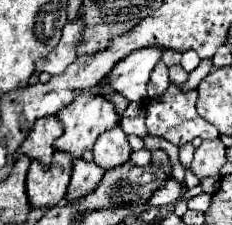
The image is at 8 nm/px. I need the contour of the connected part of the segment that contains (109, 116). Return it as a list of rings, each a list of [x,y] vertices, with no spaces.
[[[80,92],[72,104],[68,104],[64,110],[56,112],[56,118],[60,120],[64,134],[54,142],[54,150],[58,152],[66,152],[72,158],[82,158],[84,152],[92,150],[96,138],[100,134],[104,134],[104,130],[110,130],[112,126],[118,124],[118,114],[112,106],[112,102],[108,102],[104,96],[94,96],[90,92]]]

